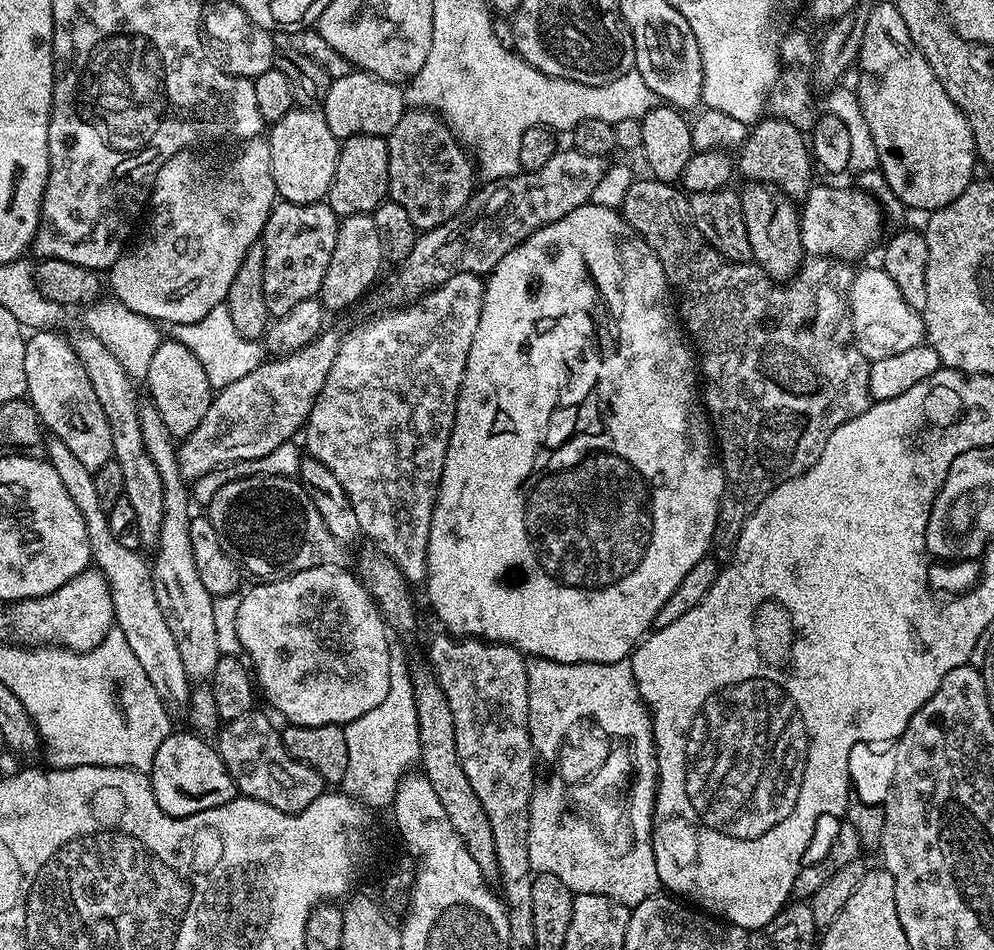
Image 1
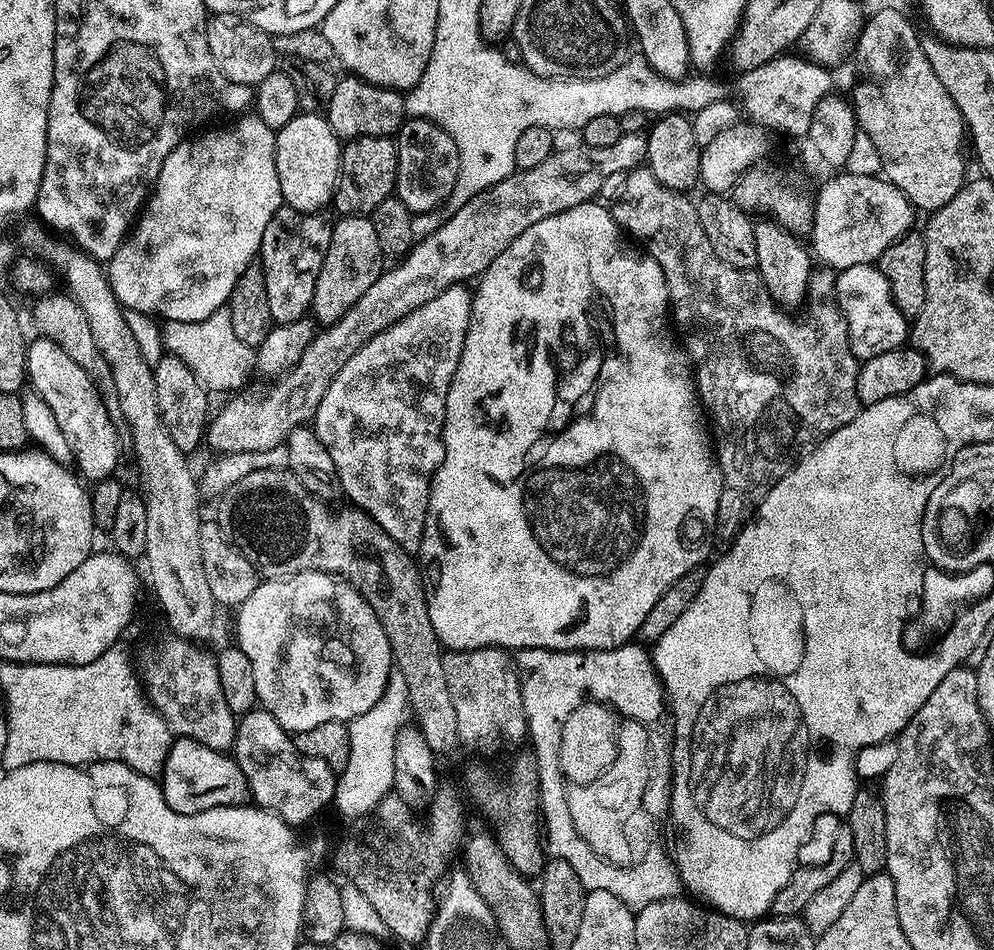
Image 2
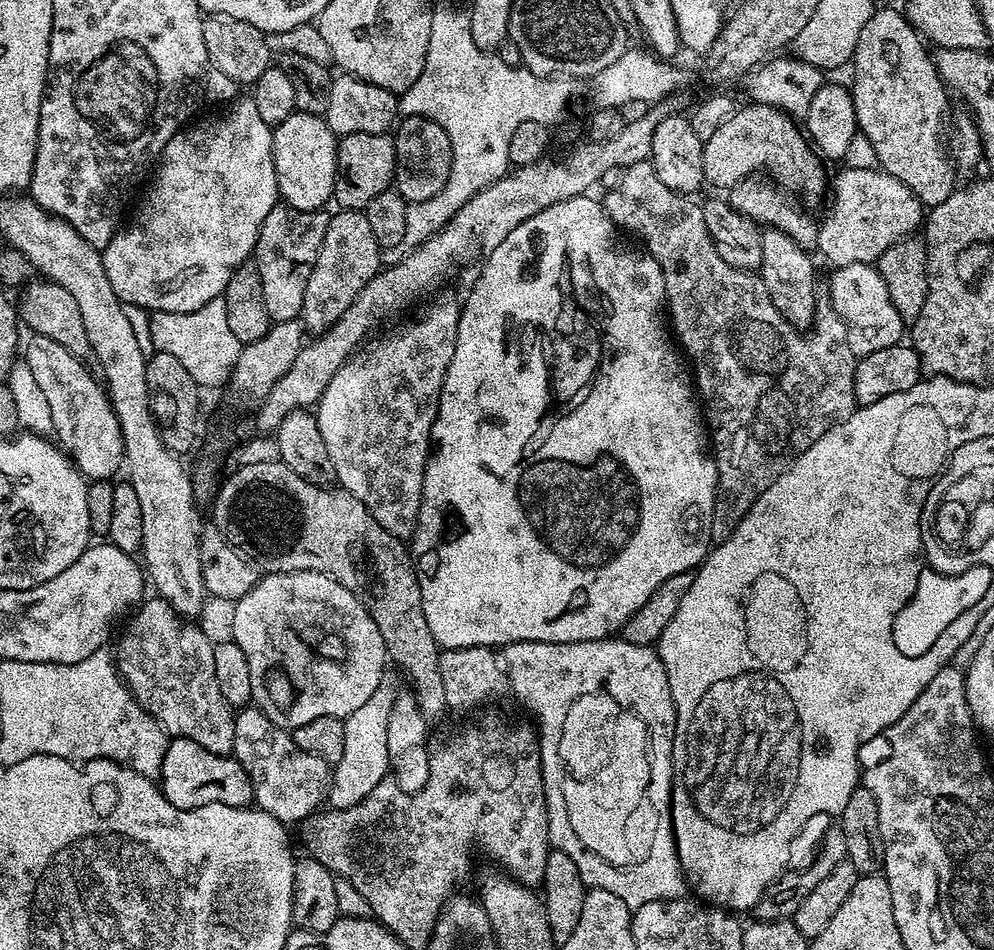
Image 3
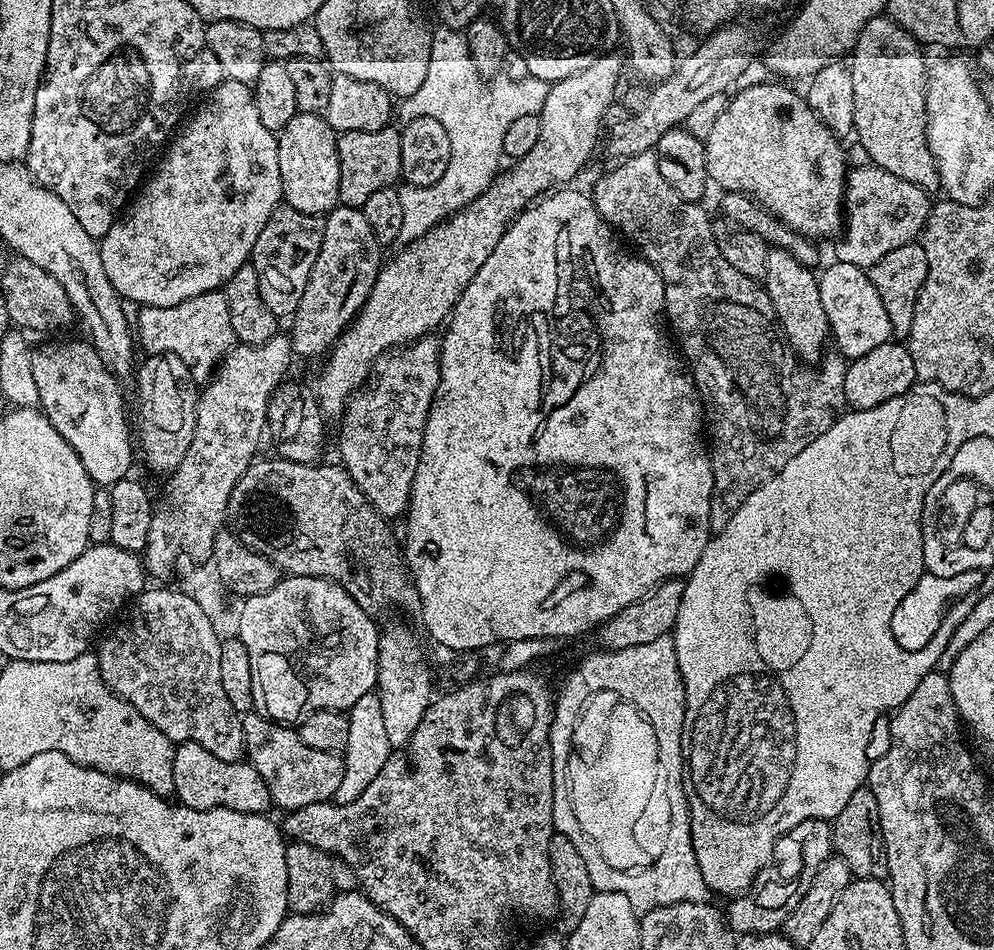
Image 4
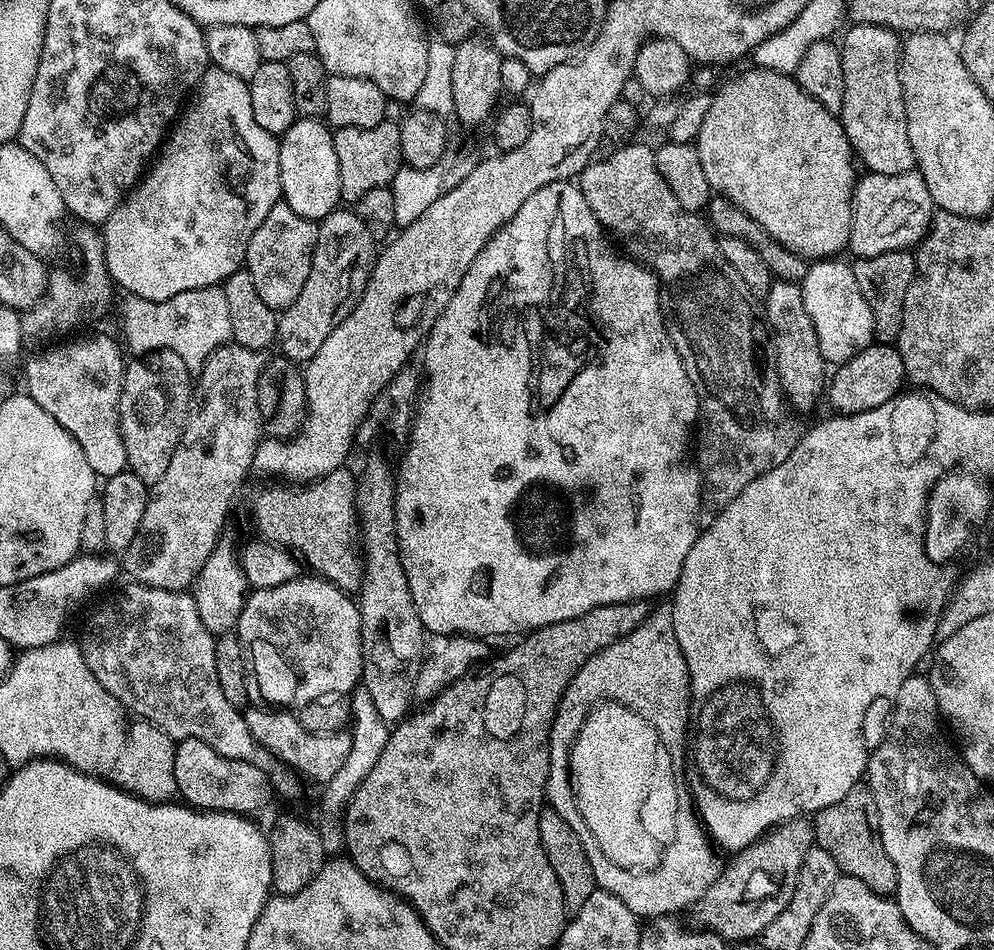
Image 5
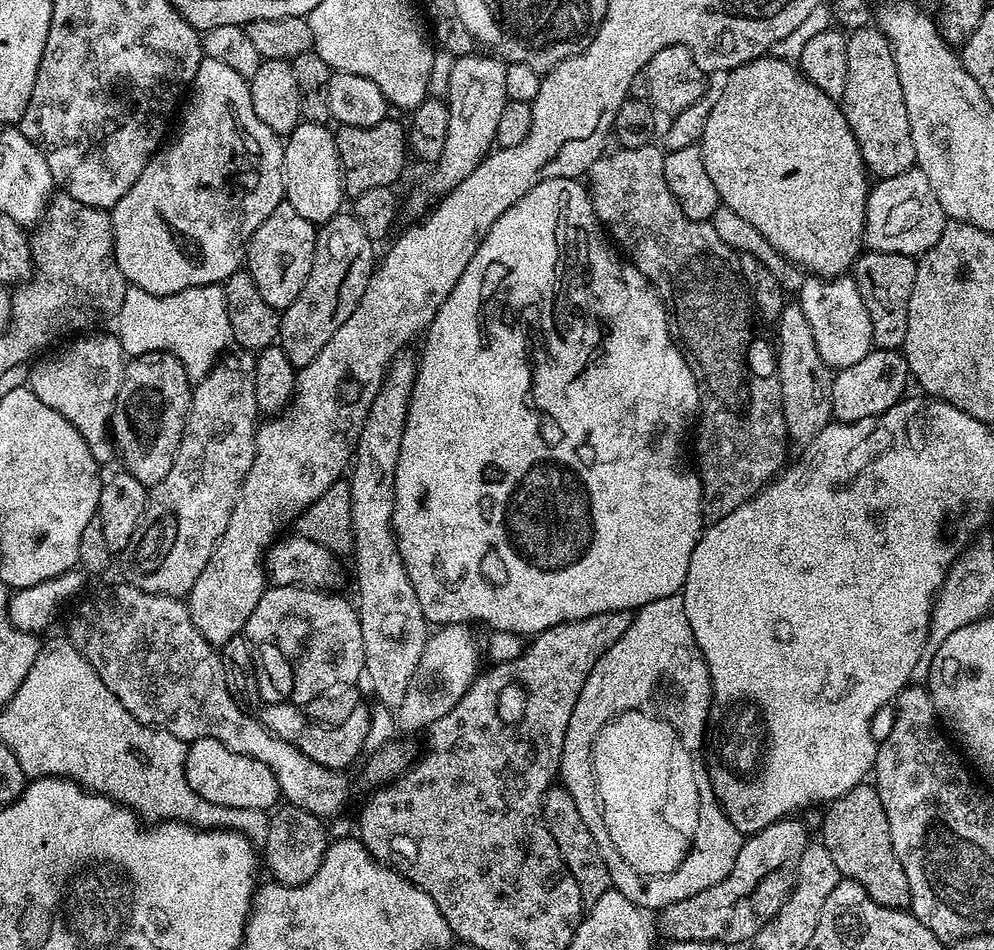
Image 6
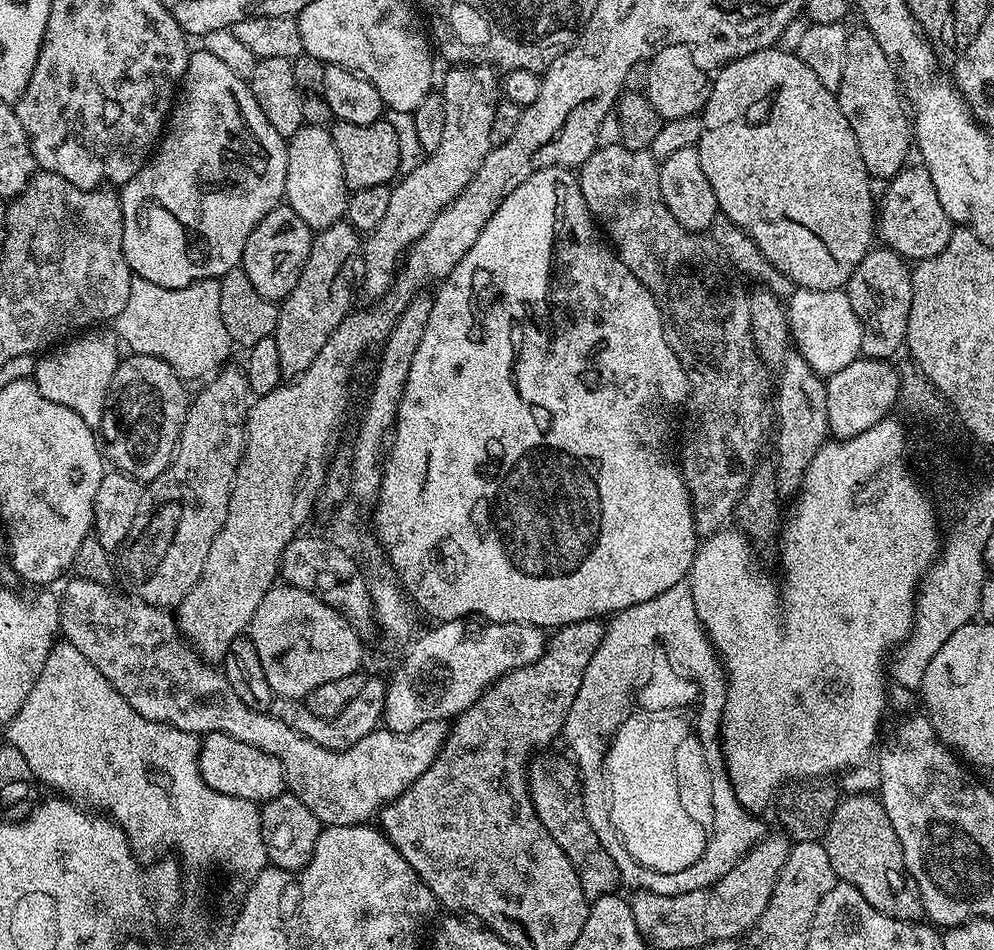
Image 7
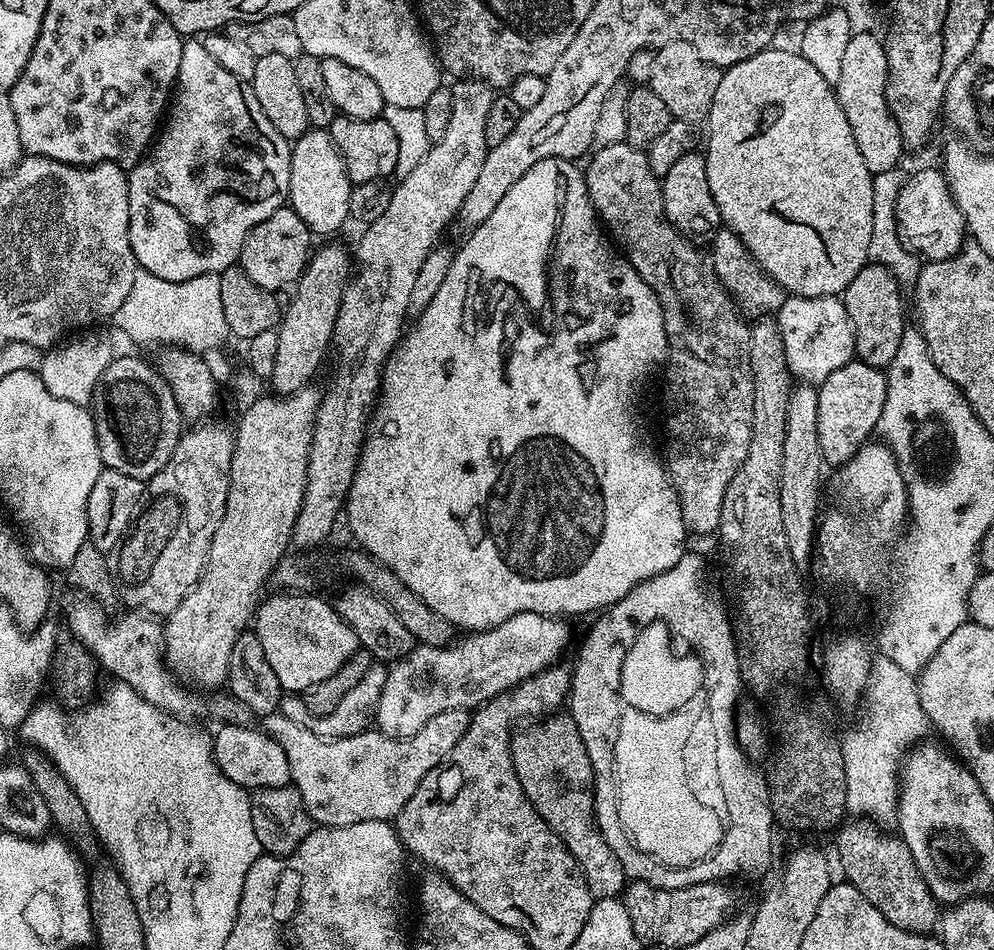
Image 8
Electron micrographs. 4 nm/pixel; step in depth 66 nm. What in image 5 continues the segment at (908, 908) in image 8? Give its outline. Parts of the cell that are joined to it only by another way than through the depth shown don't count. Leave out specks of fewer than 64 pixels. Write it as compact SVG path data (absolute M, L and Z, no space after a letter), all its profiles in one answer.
M867 786L852 788L842 802L819 813L814 820L819 847L830 853L843 875L866 882L866 886L870 886L870 890L879 896L891 897L898 886L898 870L894 870L894 862L890 862L890 854L886 854L880 841L879 826L878 802L872 789Z

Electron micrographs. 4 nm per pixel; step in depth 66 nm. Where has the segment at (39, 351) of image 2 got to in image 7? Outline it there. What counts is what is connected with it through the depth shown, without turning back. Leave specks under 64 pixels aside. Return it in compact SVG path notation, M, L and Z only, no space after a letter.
M88 330L73 335L45 351L36 361L34 375L42 398L48 398L58 406L66 406L66 410L74 410L74 414L78 414L78 418L82 418L82 422L86 422L93 430L99 429L104 416L102 406L108 402L108 381L114 378L118 363L117 339L111 331L98 331L102 330Z

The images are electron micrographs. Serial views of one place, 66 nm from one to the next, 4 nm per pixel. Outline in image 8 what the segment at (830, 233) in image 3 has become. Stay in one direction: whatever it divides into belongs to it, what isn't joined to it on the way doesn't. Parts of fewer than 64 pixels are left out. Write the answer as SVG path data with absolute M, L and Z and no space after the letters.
M939 167L920 168L913 176L909 175L905 179L896 199L896 229L902 246L928 262L950 258L954 254L958 254L958 250L966 243L964 216L958 210L952 192L948 188L948 182Z

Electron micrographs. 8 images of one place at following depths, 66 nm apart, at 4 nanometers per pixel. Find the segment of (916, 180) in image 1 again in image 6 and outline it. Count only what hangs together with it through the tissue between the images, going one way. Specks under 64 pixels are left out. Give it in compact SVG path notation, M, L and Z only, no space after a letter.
M879 27L859 28L848 36L846 90L844 91L842 107L846 122L858 142L858 150L864 159L865 169L873 177L897 176L911 170L916 163L916 151L910 134L910 118L906 114L906 102L902 98L902 86L898 82L898 70L894 66L892 47Z

